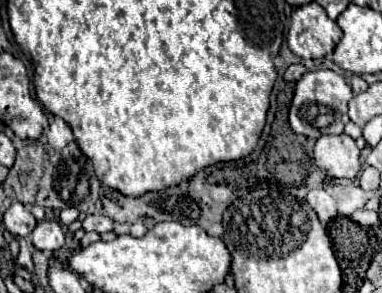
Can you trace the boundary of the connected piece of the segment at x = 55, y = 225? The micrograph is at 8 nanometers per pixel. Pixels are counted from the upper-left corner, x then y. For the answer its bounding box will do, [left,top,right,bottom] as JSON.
[32,221,64,253]

